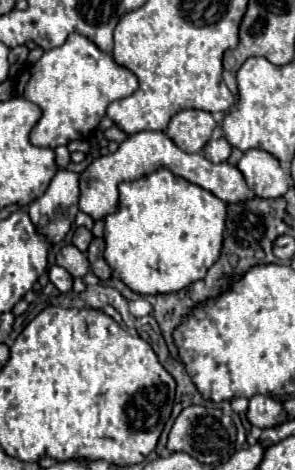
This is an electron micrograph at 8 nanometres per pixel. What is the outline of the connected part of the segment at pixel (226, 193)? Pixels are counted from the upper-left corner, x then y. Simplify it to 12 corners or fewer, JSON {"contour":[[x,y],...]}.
{"contour":[[128,136],[80,172],[80,212],[118,210],[118,184],[168,168],[224,202],[254,198],[236,166]]}

